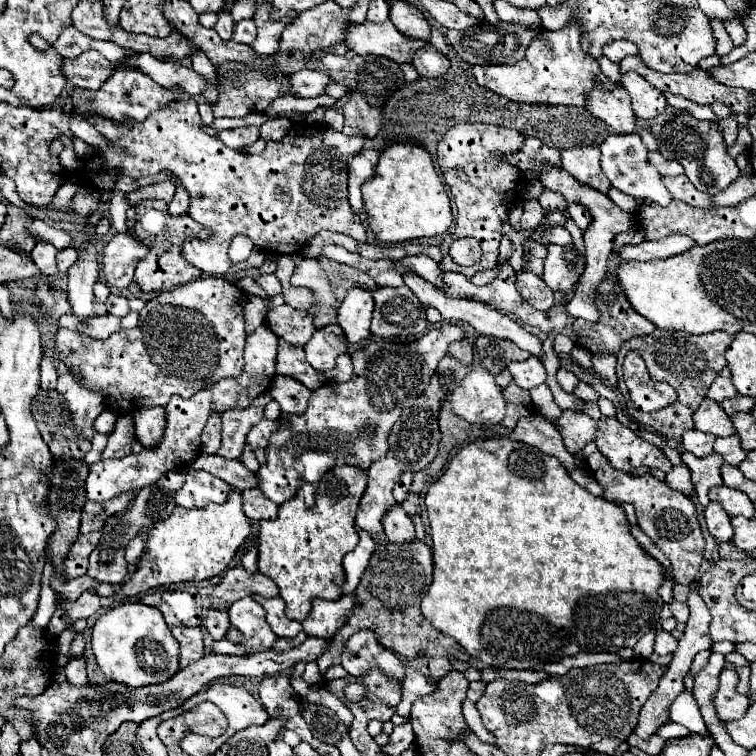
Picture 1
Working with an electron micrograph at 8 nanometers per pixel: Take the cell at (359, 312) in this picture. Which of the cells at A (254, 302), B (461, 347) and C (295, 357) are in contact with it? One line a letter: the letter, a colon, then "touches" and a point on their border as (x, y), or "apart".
A: apart
B: apart
C: apart

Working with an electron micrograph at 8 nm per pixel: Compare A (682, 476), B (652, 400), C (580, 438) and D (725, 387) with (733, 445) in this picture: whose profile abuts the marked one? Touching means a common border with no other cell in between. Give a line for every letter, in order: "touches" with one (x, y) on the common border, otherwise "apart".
A: apart
B: apart
C: apart
D: apart

